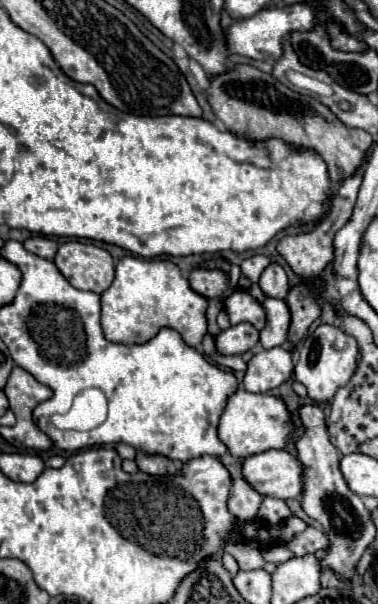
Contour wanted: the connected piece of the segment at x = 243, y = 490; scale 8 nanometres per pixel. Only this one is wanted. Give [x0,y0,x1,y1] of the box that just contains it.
[228,477,264,523]

